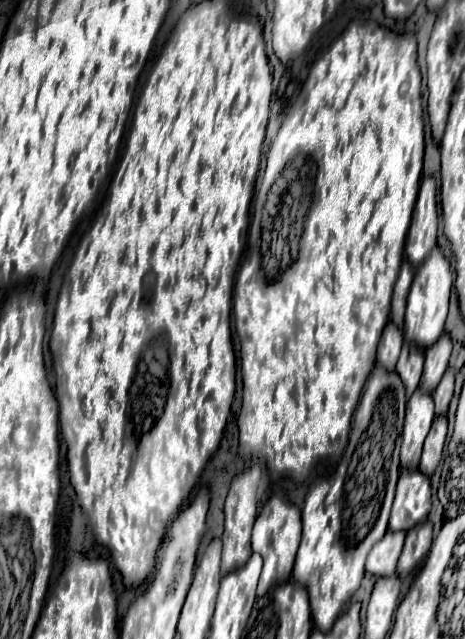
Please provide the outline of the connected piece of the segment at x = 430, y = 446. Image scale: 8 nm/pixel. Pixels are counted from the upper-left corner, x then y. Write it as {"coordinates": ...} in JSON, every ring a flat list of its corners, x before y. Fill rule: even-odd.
{"coordinates":[[435,417,433,425,431,425,431,431,425,439,425,445,423,445,423,455,421,455,421,461,419,461,419,471,423,475,433,475,439,461,441,461,441,455,443,455,443,445,445,445,445,439,447,439,447,417]]}

